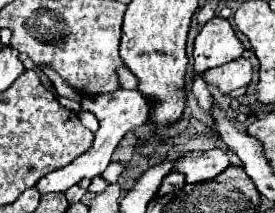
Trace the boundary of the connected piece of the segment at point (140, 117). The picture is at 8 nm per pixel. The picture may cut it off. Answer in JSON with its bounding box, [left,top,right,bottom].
[36,88,150,194]

